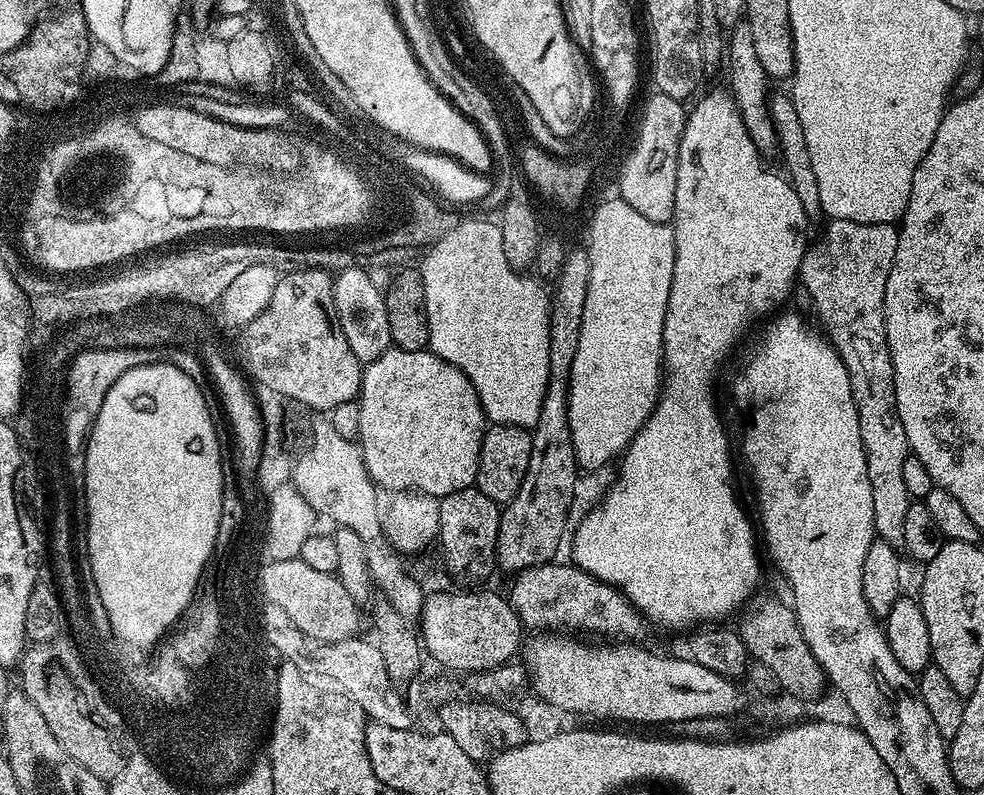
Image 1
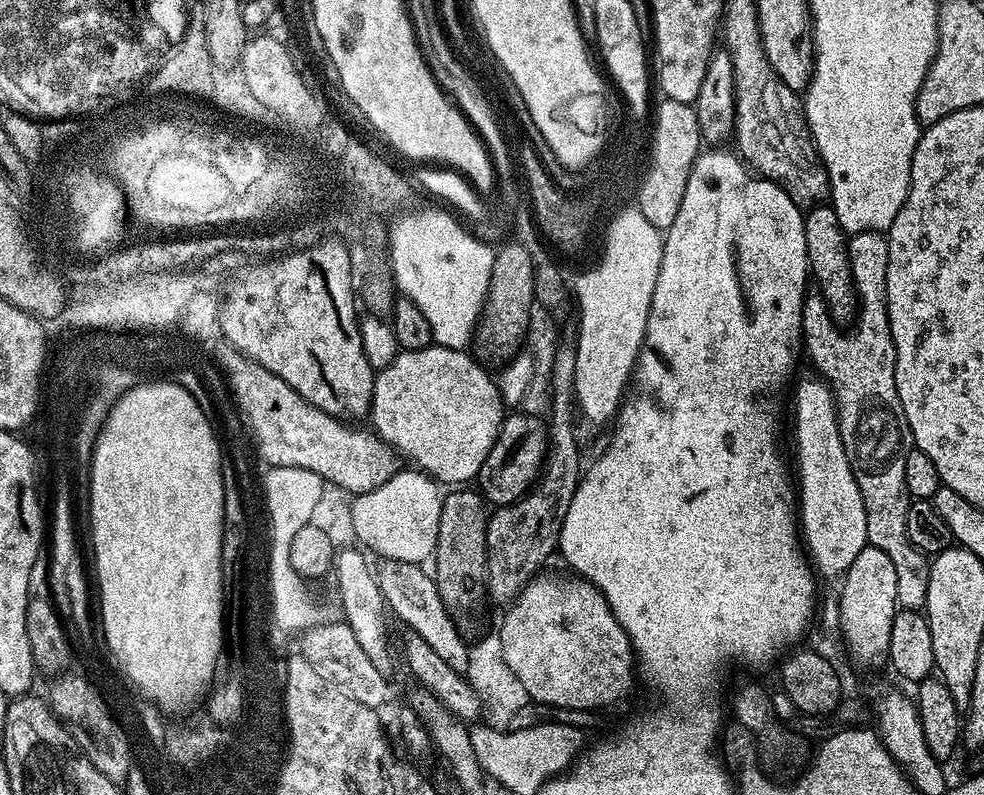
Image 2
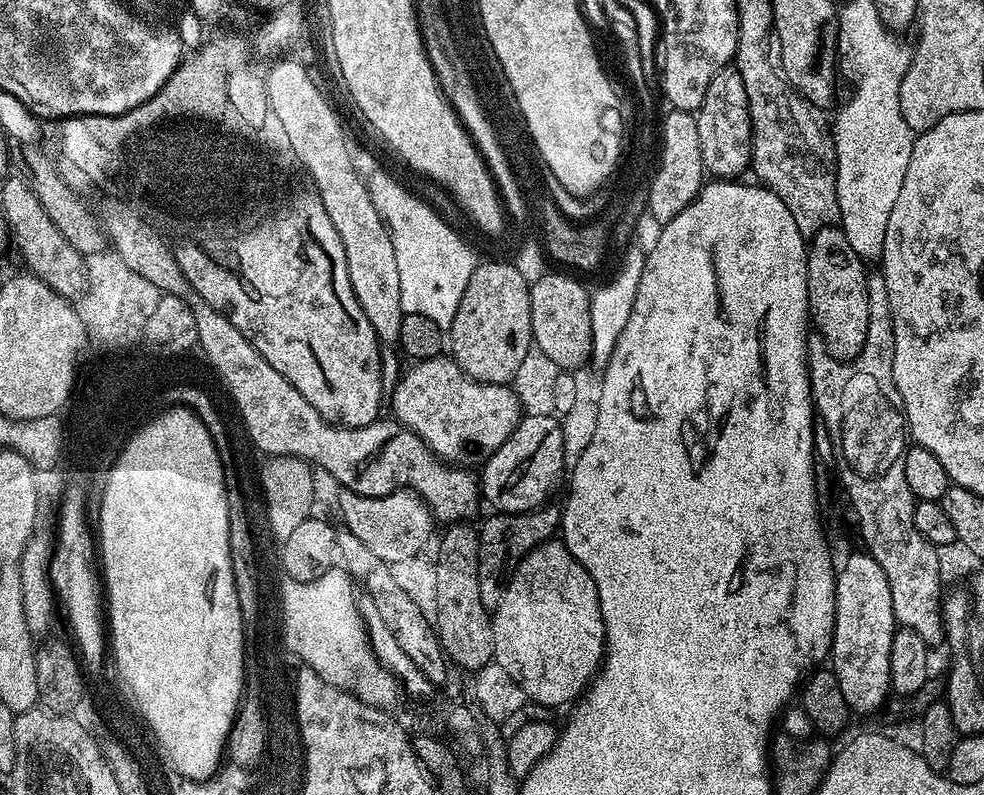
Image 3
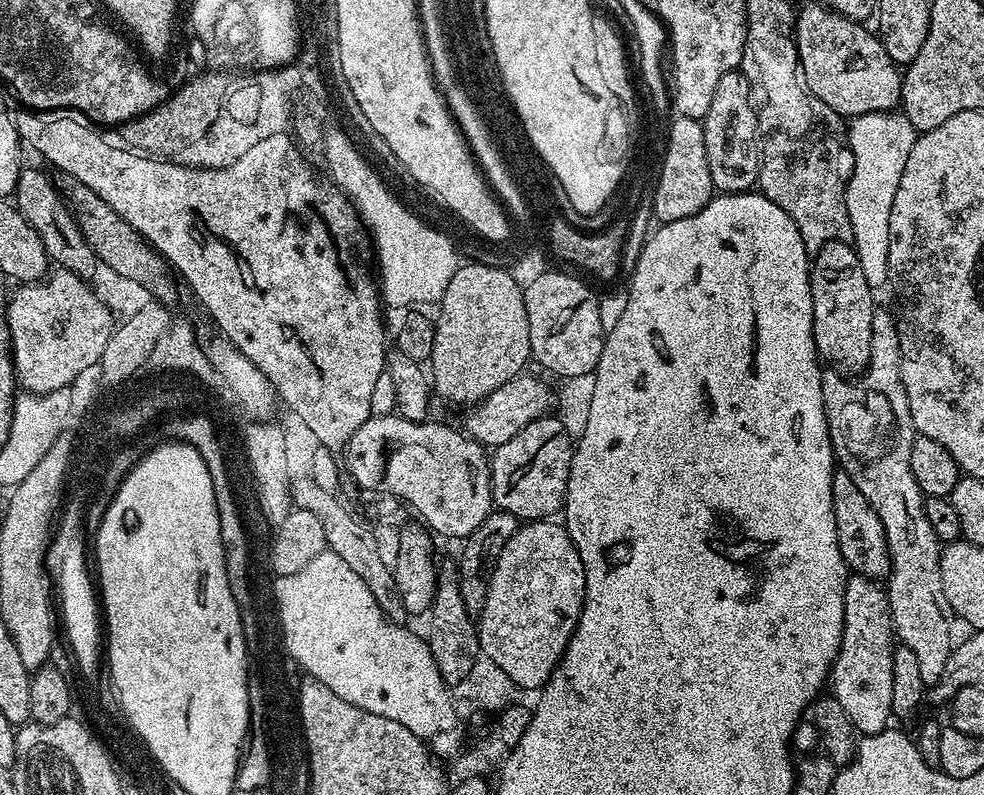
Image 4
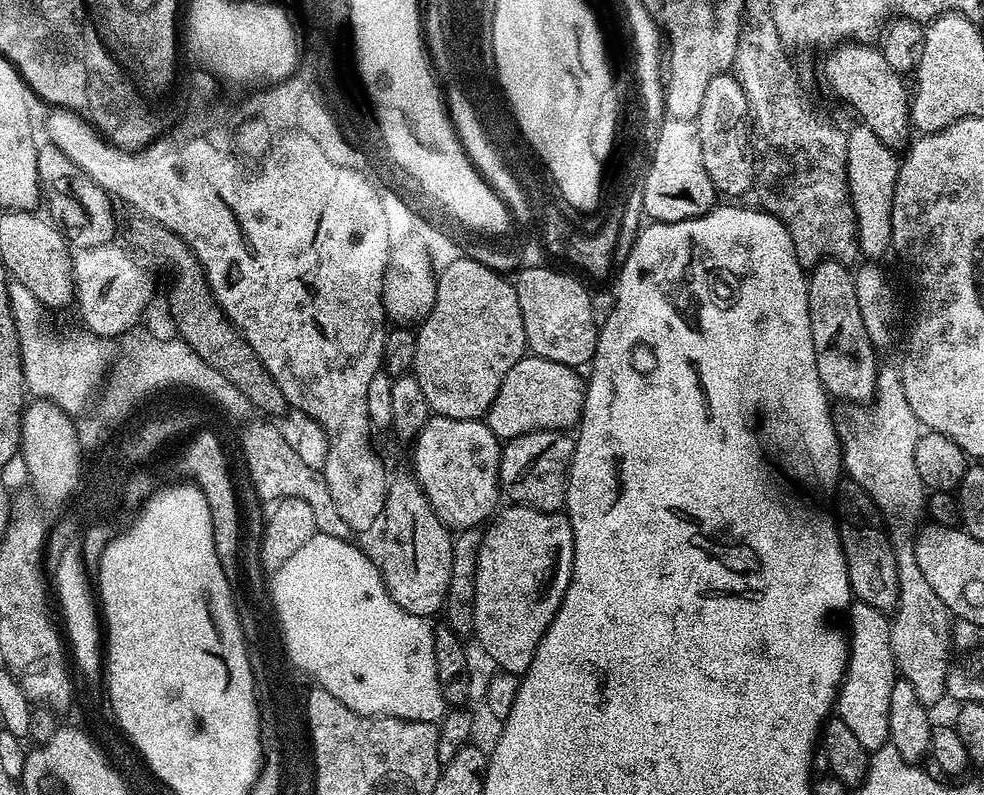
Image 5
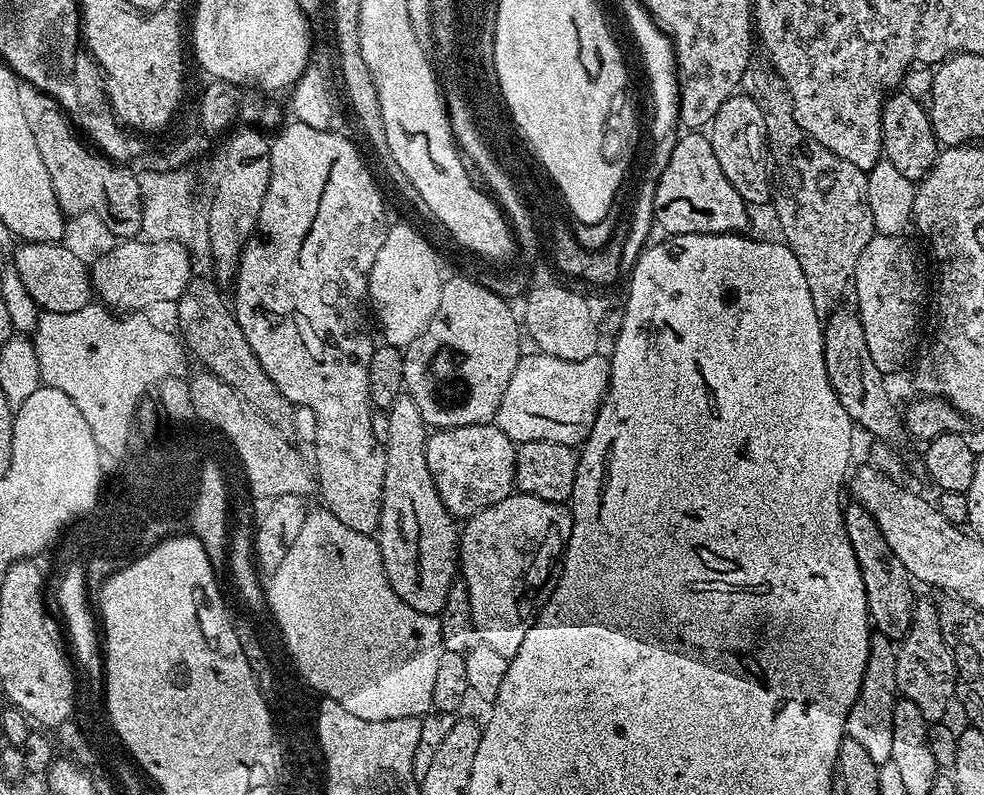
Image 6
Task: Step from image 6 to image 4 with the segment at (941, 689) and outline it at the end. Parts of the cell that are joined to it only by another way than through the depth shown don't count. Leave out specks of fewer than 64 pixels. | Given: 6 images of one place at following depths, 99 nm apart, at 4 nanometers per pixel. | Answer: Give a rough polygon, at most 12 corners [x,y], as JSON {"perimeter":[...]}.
{"perimeter":[[900,333],[820,377],[832,451],[885,528],[894,636],[924,685],[954,647],[910,470]]}

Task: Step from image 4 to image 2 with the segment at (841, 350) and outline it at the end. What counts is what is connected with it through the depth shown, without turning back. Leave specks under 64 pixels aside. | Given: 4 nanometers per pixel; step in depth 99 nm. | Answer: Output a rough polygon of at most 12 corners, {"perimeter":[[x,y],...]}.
{"perimeter":[[821,202],[804,212],[811,275],[837,325],[858,312],[849,237]]}

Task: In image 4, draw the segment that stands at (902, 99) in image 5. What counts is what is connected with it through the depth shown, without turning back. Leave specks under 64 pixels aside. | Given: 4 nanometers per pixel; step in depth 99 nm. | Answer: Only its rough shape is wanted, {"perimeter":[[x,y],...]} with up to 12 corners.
{"perimeter":[[808,4],[804,87],[841,118],[891,112],[901,69],[875,31]]}

